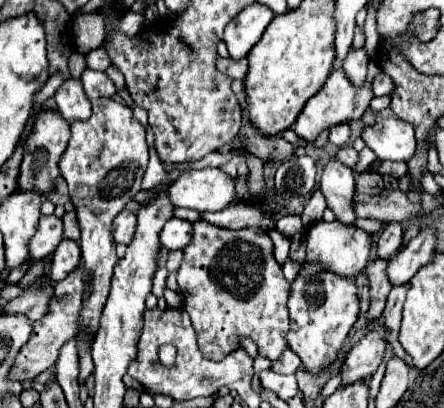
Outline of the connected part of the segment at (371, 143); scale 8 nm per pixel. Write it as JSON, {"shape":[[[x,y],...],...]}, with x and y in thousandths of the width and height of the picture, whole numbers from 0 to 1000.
{"shape":[[[858,289],[813,319],[813,343],[836,363],[854,392],[921,397],[935,377],[939,343],[930,309],[899,289]]]}

